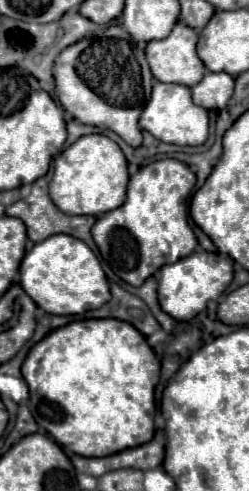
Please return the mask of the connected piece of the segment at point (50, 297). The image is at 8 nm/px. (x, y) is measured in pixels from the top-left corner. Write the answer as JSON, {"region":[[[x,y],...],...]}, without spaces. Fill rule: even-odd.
{"region":[[[52,235],[36,243],[20,265],[20,285],[34,303],[50,315],[78,315],[98,309],[110,299],[108,279],[92,249],[70,235]]]}

